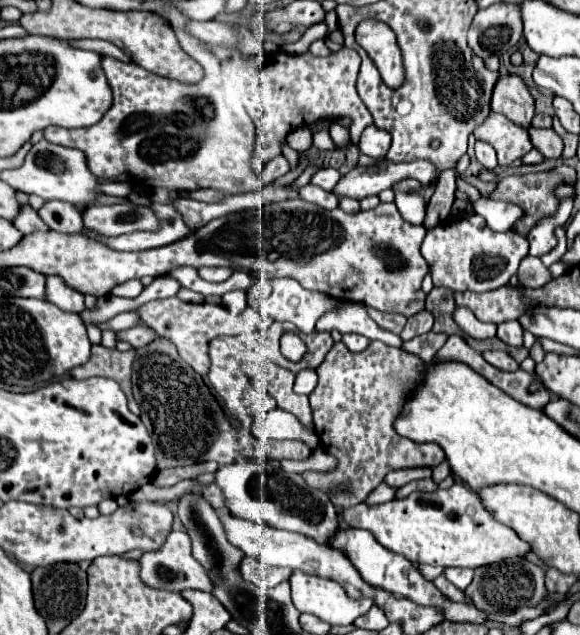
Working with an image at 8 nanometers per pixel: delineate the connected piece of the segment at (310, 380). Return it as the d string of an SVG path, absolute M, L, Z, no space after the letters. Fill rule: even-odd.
M305 369L305 371L301 371L297 375L297 379L295 379L295 393L311 395L315 387L317 387L317 373L313 369Z

